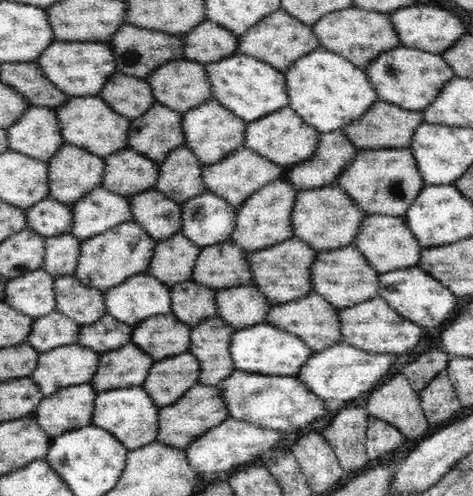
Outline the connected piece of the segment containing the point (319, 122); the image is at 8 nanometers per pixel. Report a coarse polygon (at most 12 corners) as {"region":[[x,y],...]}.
{"region":[[322,48],[286,70],[289,108],[320,133],[380,100],[366,70]]}

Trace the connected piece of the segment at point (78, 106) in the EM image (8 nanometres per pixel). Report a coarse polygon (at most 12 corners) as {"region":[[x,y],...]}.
{"region":[[98,96],[55,108],[66,143],[105,157],[128,148],[130,120]]}

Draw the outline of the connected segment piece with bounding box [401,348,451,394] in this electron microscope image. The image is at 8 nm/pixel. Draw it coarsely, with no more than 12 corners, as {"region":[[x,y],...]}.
{"region":[[431,348],[408,362],[402,374],[418,394],[446,370],[450,354]]}

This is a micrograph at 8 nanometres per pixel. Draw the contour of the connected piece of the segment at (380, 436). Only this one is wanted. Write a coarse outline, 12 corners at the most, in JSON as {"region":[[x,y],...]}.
{"region":[[370,415],[370,463],[388,460],[406,441],[400,429]]}

